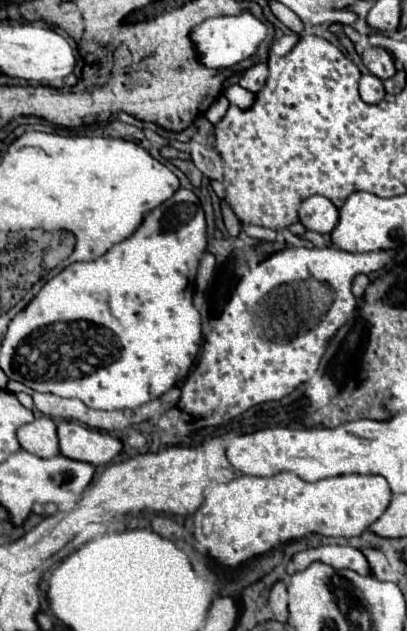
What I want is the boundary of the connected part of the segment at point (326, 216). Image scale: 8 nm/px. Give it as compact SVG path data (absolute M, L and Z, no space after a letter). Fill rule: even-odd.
M309 196L299 206L299 222L317 234L329 234L337 224L335 206L323 196Z

